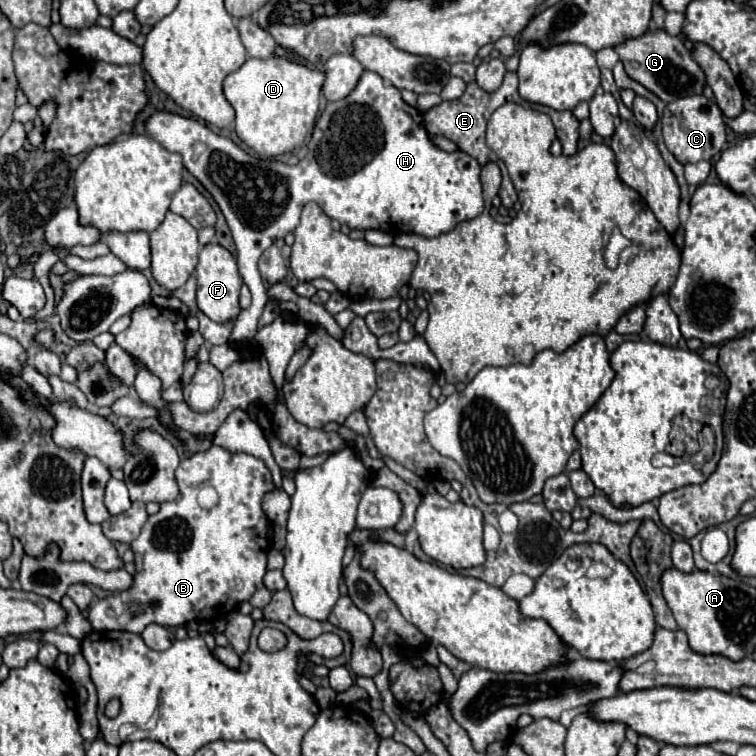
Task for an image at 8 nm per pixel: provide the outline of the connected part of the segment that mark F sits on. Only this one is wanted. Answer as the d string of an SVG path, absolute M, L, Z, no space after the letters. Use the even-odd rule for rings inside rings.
M217 244L205 246L199 254L195 274L197 274L197 308L217 324L235 320L241 312L239 290L243 286L243 278L237 272L237 260L223 246Z

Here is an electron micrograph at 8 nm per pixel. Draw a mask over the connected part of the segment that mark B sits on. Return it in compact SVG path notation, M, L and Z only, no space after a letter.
M219 446L181 460L177 468L179 500L163 502L161 510L147 518L141 534L131 542L135 552L133 586L101 598L87 612L93 630L127 630L141 634L149 624L165 628L187 622L215 622L247 602L263 586L267 552L271 550L271 528L263 510L263 498L273 490L273 478L261 458L231 454Z

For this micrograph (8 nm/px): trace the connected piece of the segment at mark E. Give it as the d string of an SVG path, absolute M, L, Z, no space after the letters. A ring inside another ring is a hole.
M507 72L501 88L497 88L495 92L487 92L487 90L483 90L477 82L469 82L469 84L467 84L467 90L465 90L465 94L463 94L461 98L451 100L451 102L441 102L439 106L433 106L431 110L425 112L425 128L427 128L429 134L437 134L437 136L445 136L445 138L453 140L453 142L459 146L459 150L463 150L463 152L467 152L469 156L473 156L479 164L487 164L489 160L497 162L499 168L501 168L501 172L503 172L503 184L501 184L501 190L499 190L499 198L501 198L501 202L503 202L505 208L513 208L513 204L517 202L517 194L515 194L513 182L509 180L509 174L507 174L507 170L505 170L505 164L503 164L497 156L493 156L493 154L487 150L487 146L485 146L487 120L491 118L491 114L493 114L499 106L503 106L503 104L507 104L507 102L515 102L515 104L521 104L521 106L531 106L531 104L527 104L527 102L519 96L519 92L517 92L517 74L515 74L515 72Z

